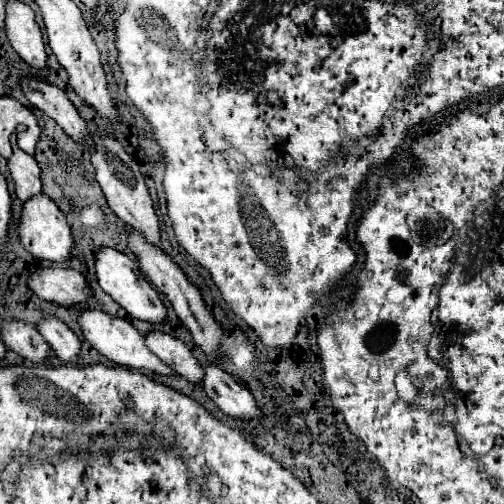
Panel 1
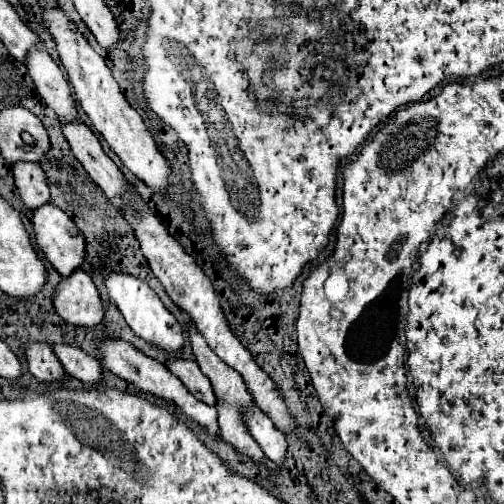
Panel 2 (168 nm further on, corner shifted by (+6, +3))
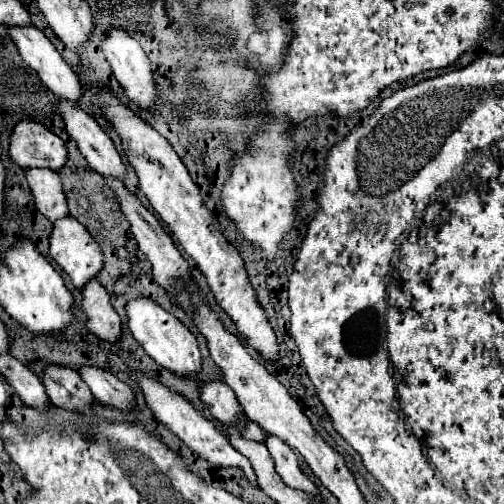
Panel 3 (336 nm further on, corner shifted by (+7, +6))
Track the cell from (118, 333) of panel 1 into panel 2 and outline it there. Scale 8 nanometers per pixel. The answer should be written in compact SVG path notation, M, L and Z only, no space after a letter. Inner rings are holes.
M102 341L102 359L100 363L110 369L114 375L122 377L124 381L128 381L130 385L138 387L142 393L152 395L152 397L160 397L168 403L174 403L188 419L192 419L194 423L202 425L208 435L216 435L218 433L218 423L216 423L216 409L214 407L206 407L202 401L198 401L196 397L190 395L190 391L182 385L182 381L170 373L164 365L158 365L158 361L150 361L150 357L146 357L144 353L138 353L138 349L134 349L132 345L126 345L126 341Z

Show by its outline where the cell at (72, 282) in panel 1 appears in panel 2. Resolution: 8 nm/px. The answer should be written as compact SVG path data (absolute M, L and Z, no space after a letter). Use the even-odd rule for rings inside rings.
M74 271L70 279L62 279L54 293L56 313L70 325L96 327L104 319L100 293L92 279L82 271Z

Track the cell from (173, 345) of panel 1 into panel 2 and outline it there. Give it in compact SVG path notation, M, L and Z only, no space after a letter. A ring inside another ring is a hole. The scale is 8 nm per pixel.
M170 361L168 369L188 387L188 391L202 403L206 405L216 405L216 395L210 385L210 379L200 371L196 361Z

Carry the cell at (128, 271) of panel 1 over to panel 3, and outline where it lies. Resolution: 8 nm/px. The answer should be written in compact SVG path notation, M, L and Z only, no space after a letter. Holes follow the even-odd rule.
M147 296L133 298L125 304L127 312L127 326L133 334L133 338L143 346L143 350L163 368L173 370L181 376L193 376L201 368L201 354L197 348L197 338L167 310L157 306Z

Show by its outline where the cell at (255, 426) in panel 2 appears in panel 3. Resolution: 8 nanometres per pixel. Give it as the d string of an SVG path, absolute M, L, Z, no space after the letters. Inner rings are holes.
M265 434L265 446L267 446L267 450L269 450L269 454L271 454L273 462L275 462L277 474L283 478L283 482L287 486L309 492L309 494L313 494L315 498L319 498L323 502L323 496L319 494L319 488L301 472L295 452L283 440L279 440L277 436Z

